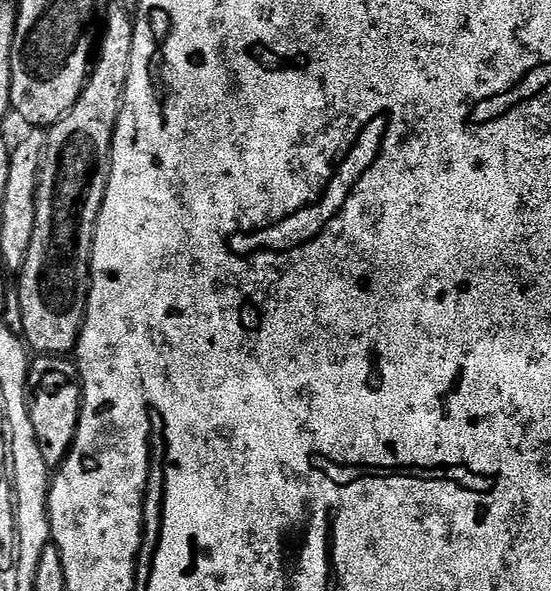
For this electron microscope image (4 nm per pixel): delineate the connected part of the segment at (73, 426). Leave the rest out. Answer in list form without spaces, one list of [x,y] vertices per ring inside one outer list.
[[[39,355],[30,360],[27,371],[27,390],[31,404],[29,417],[32,418],[41,453],[52,469],[62,467],[67,460],[83,412],[83,378],[79,376],[78,366],[69,360],[62,355]]]

